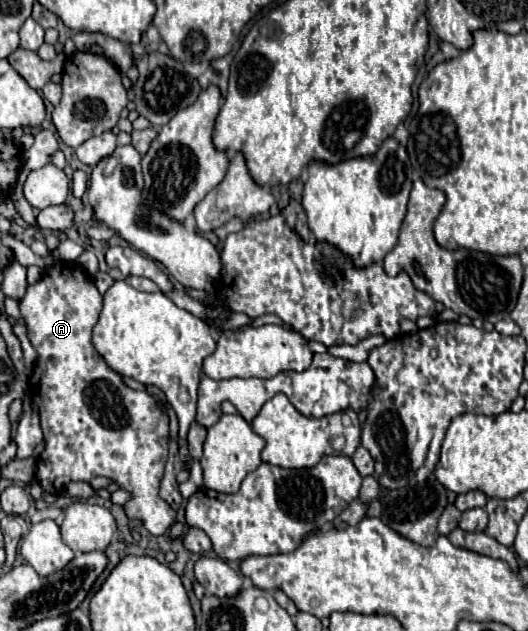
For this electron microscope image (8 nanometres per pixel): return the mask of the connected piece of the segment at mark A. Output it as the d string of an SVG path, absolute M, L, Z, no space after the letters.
M62 260L58 264L54 264L48 272L44 272L42 280L28 286L24 298L20 300L20 314L22 318L26 320L26 326L28 326L28 338L34 346L34 350L38 352L38 362L36 362L36 368L32 372L32 378L30 378L30 392L34 392L34 402L40 410L40 420L42 420L42 432L44 432L44 440L46 440L46 450L42 452L40 460L38 460L38 482L42 486L44 492L60 492L66 484L70 482L88 482L90 478L94 476L106 476L110 480L114 480L122 490L130 492L130 500L124 504L124 512L130 520L140 520L142 526L152 534L152 536L164 536L170 526L176 522L176 512L170 508L168 502L164 502L158 494L158 488L160 488L160 480L162 480L162 474L164 474L164 466L166 466L166 460L168 460L168 416L160 410L158 402L146 392L146 390L132 390L128 388L124 382L122 382L122 376L118 372L114 372L106 362L104 358L96 352L96 348L92 346L92 328L96 326L96 320L100 316L100 310L102 310L102 296L100 292L96 290L94 282L90 280L90 276L78 266L78 264L62 264Z

